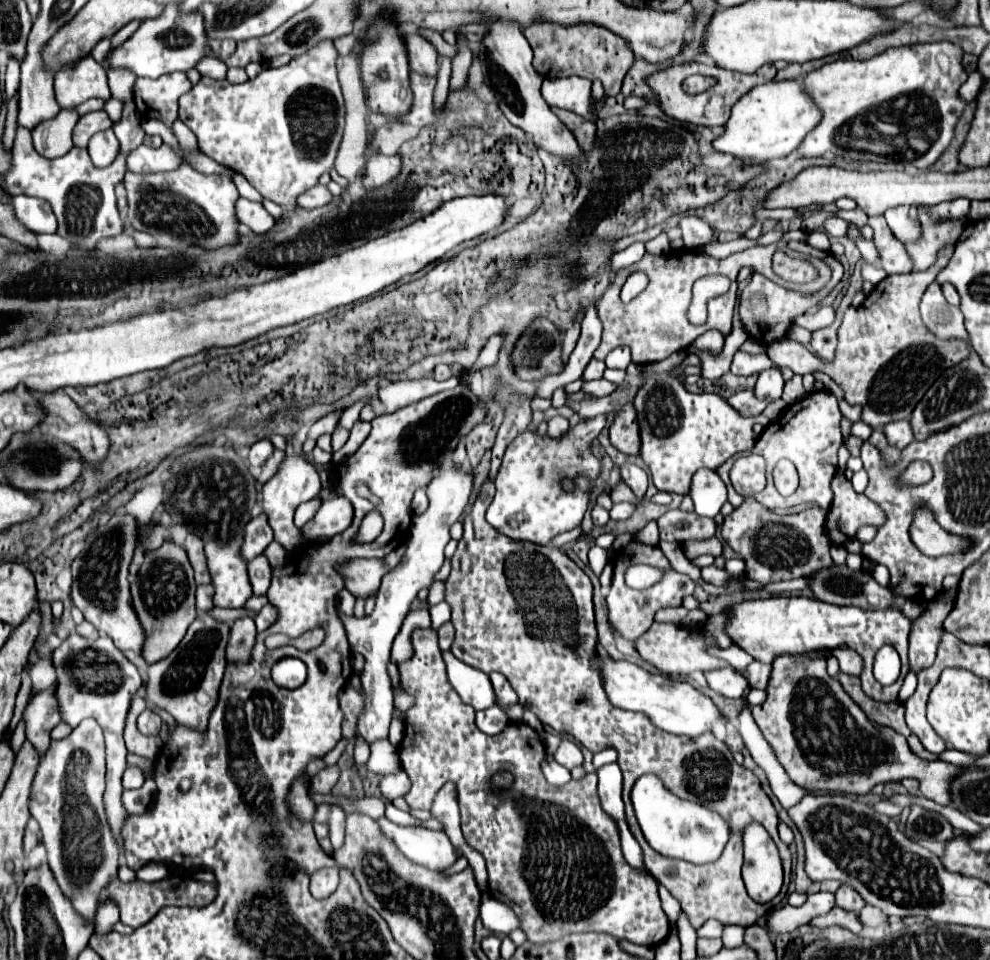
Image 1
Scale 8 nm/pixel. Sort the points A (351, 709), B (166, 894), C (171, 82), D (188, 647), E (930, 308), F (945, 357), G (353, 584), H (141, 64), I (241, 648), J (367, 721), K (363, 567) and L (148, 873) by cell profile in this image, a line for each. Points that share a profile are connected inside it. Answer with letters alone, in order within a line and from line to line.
A
B
C
D
E
F
G K
H
I
J
L

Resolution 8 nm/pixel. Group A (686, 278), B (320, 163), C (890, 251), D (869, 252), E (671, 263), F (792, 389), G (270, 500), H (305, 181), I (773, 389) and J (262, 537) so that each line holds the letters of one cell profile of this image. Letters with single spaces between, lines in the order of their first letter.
A E
B H
C
D
F
G
I
J

